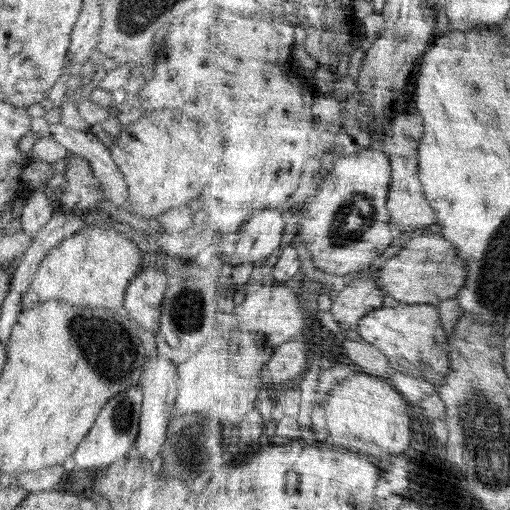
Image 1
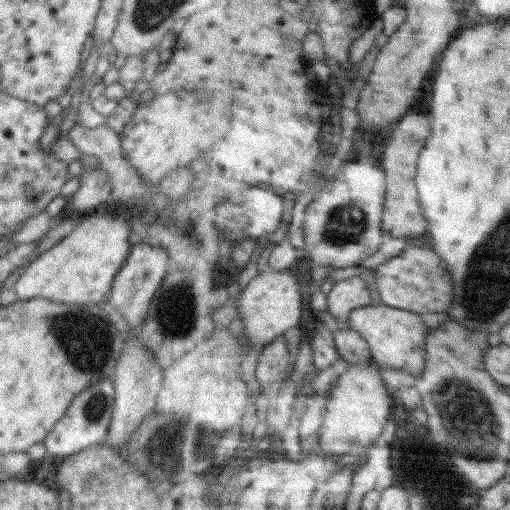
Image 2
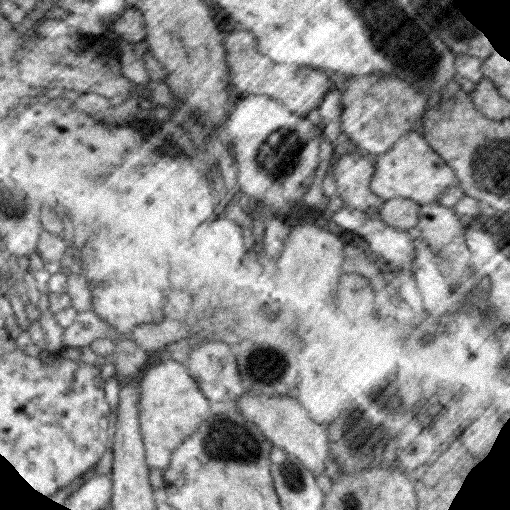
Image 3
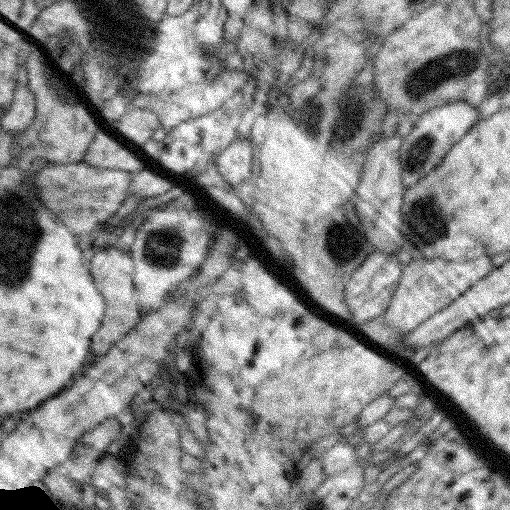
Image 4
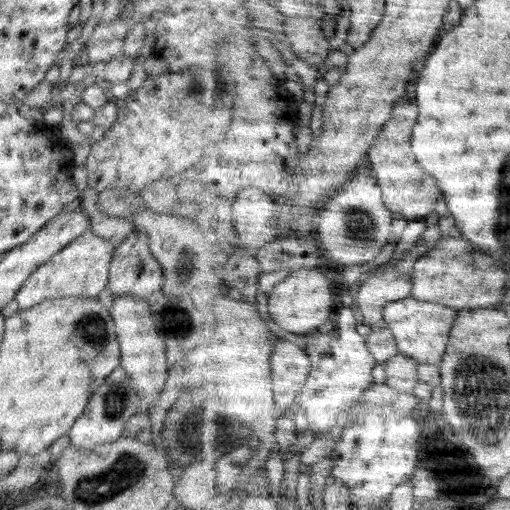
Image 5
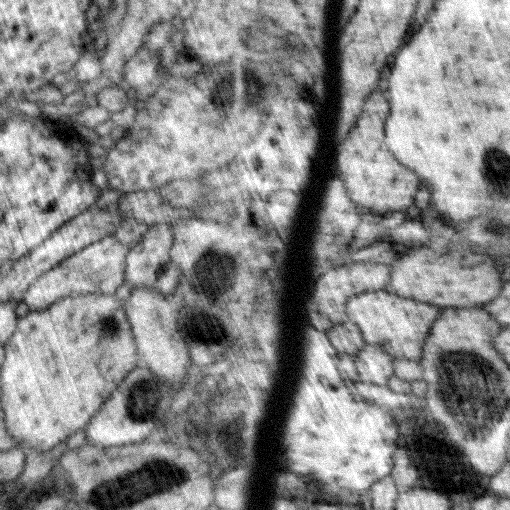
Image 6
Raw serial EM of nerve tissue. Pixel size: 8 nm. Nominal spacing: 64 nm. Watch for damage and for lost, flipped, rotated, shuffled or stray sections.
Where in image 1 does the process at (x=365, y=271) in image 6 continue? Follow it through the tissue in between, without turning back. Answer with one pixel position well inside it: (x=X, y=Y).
(x=362, y=298)

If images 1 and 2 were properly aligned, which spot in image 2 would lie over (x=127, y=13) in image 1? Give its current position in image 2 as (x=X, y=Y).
(x=147, y=8)

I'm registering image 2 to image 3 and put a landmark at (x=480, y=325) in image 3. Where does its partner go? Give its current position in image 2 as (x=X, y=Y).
(x=315, y=491)

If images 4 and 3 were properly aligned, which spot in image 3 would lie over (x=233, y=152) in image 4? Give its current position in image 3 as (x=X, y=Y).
(x=368, y=294)

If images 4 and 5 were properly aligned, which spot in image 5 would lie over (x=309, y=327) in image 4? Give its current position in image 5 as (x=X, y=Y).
(x=211, y=195)

